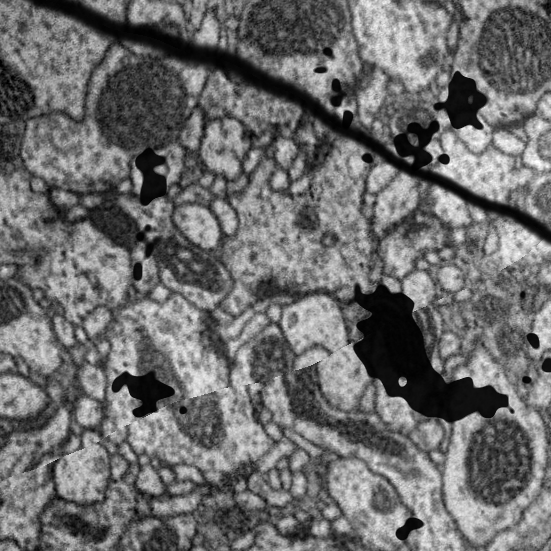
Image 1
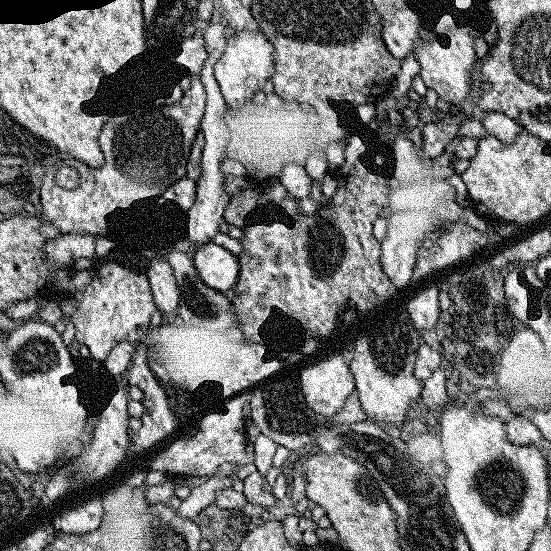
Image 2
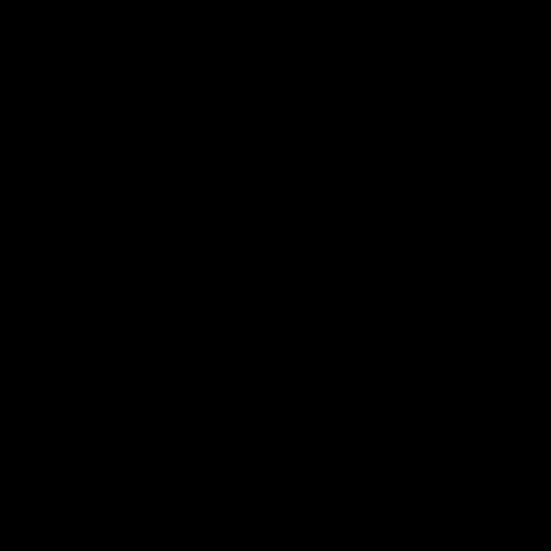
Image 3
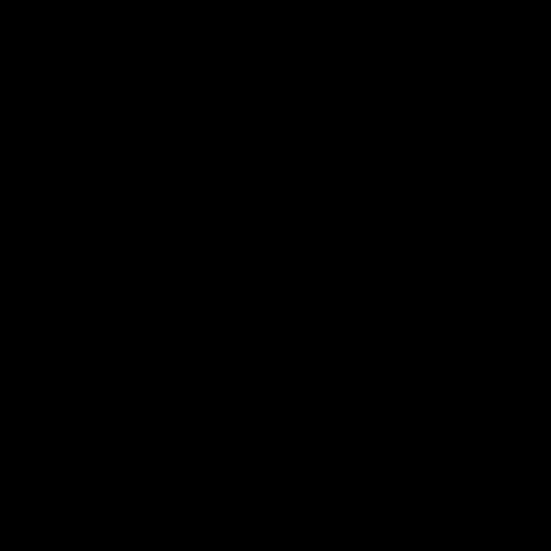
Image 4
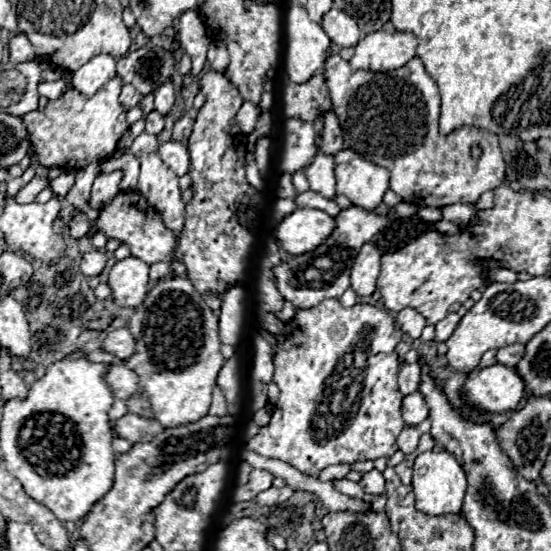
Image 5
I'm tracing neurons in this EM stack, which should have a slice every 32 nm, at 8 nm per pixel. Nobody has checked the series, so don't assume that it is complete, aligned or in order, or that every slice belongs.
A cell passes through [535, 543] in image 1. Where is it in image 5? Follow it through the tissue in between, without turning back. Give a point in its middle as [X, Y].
[6, 493]

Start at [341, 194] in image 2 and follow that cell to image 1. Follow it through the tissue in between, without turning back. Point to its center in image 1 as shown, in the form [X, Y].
[280, 243]

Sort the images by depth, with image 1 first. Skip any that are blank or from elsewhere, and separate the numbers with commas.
1, 5, 2

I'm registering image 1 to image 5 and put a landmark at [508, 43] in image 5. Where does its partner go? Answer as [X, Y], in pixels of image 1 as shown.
[21, 33]

